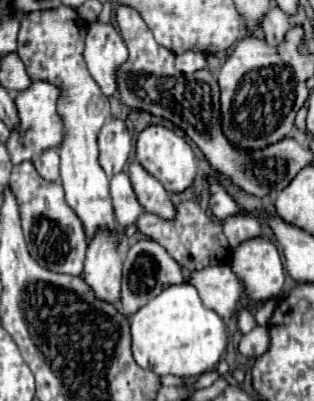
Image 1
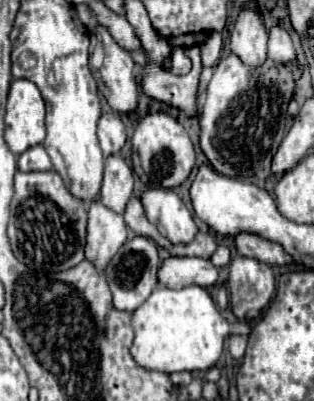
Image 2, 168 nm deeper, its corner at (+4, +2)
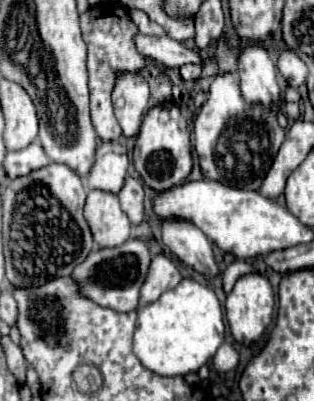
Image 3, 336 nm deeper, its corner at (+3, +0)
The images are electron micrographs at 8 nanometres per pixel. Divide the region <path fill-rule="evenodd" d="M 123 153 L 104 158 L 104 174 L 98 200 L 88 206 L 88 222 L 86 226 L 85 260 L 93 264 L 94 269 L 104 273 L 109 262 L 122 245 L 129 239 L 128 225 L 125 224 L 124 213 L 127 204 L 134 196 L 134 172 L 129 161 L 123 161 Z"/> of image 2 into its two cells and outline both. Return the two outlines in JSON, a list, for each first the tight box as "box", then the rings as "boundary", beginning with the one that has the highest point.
[{"box":[98,153,134,214],"boundary":[[[123,153],[104,158],[104,174],[98,201],[106,208],[119,214],[125,213],[125,208],[134,196],[134,172],[129,161],[123,161]]]},{"box":[84,200,129,273],"boundary":[[[98,200],[90,203],[84,254],[85,260],[90,261],[94,269],[104,273],[109,262],[129,237],[124,214],[111,211]]]}]

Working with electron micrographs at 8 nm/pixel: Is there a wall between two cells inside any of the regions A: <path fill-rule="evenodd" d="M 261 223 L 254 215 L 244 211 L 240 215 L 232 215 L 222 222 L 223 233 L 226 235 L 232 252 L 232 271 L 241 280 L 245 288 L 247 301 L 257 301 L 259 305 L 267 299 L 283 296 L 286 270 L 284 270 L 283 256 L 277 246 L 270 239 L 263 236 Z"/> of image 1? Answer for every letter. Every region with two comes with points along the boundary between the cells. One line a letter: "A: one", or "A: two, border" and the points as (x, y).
A: two, border (262, 236), (244, 240), (233, 251)

